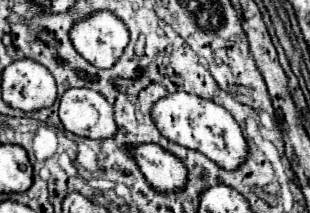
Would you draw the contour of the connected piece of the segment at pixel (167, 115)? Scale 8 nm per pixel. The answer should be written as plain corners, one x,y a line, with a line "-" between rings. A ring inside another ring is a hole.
174,92
160,98
158,104
152,106
152,120
160,128
160,134
170,142
198,150
226,170
238,168
246,158
248,148
240,126
226,108
218,106
212,100
204,100
188,92

